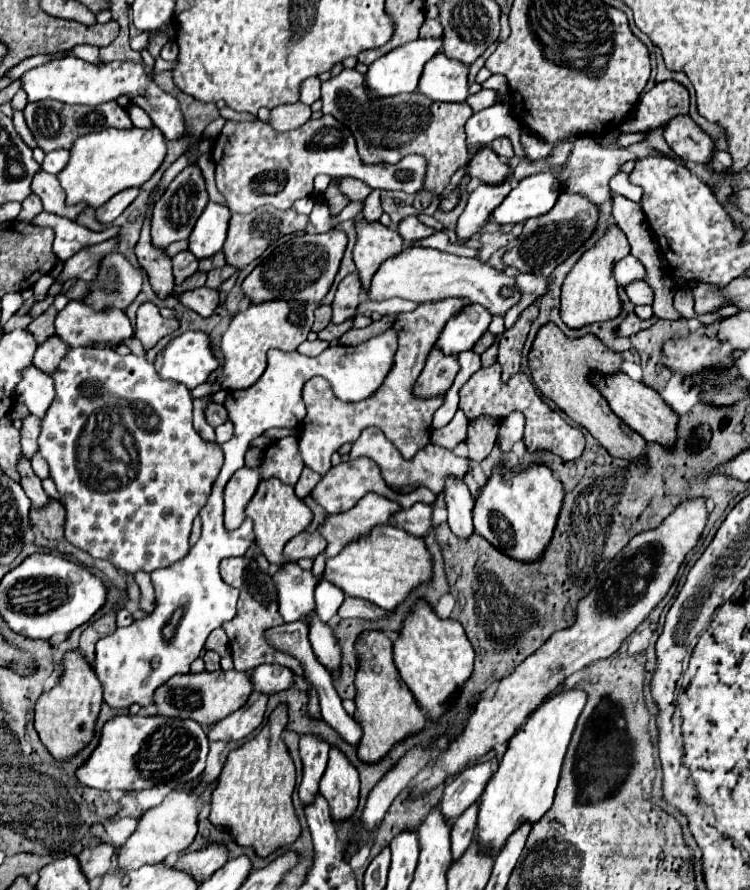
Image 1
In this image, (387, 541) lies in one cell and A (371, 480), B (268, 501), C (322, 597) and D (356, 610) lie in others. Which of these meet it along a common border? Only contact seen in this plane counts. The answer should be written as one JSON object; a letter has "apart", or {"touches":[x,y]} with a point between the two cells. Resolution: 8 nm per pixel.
{"A":"apart","B":"apart","C":{"touches":[335,584]},"D":{"touches":[368,601]}}

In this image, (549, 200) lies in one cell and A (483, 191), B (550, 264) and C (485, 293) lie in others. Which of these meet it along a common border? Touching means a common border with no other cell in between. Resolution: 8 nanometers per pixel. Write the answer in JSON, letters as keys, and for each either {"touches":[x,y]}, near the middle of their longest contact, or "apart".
{"A":{"touches":[501,203]},"B":{"touches":[547,211]},"C":"apart"}

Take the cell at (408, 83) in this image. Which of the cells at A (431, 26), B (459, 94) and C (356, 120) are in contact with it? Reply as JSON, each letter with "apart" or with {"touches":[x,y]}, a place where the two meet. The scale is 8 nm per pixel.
{"A":{"touches":[430,37]},"B":{"touches":[425,67]},"C":{"touches":[387,95]}}

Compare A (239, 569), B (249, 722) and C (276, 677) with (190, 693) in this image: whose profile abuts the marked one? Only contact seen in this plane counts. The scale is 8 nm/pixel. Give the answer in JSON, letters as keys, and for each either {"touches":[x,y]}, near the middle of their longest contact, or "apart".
{"A":{"touches":[241,670]},"B":{"touches":[233,711]},"C":{"touches":[251,680]}}

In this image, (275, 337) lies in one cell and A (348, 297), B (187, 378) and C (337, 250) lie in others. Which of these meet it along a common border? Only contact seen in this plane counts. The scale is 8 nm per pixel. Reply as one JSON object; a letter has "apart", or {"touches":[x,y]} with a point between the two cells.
{"A":"apart","B":{"touches":[221,358]},"C":{"touches":[284,299]}}

